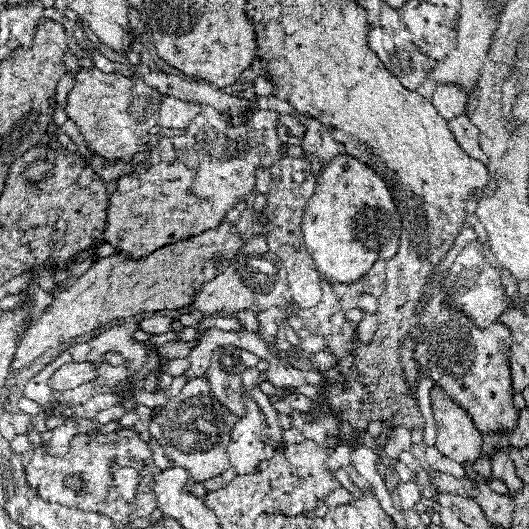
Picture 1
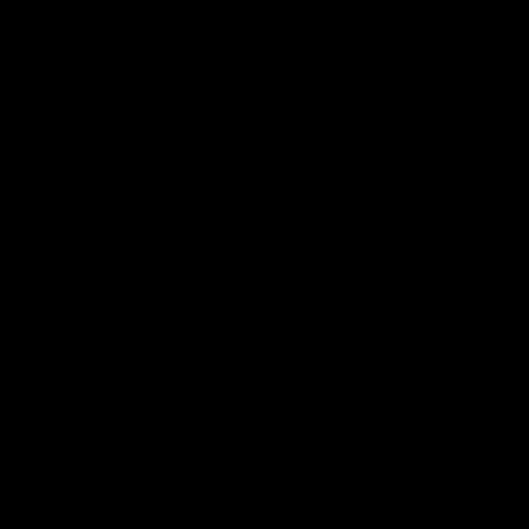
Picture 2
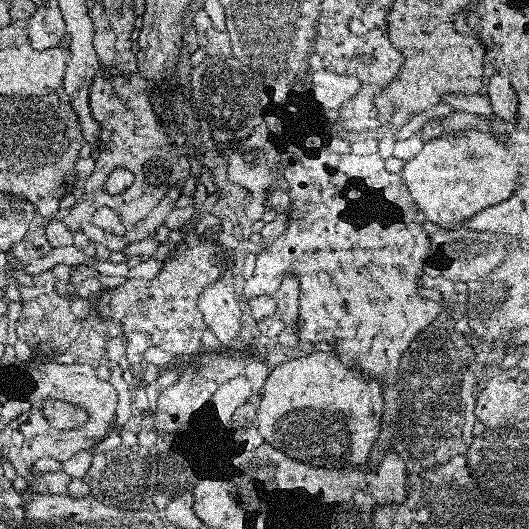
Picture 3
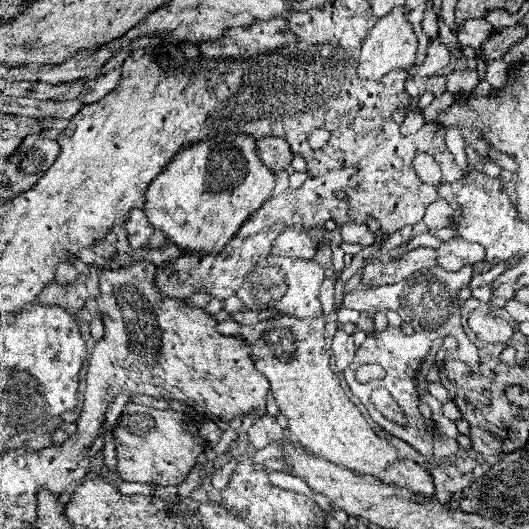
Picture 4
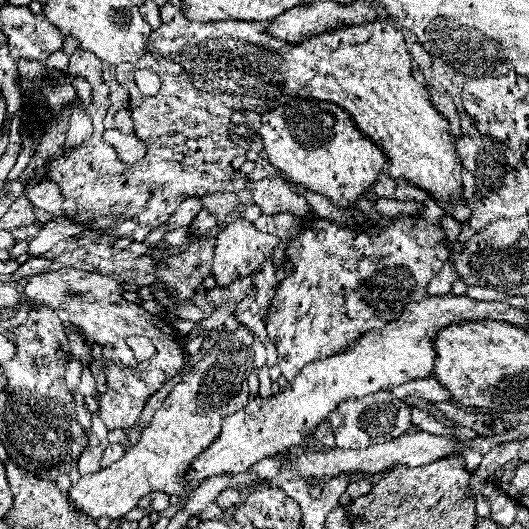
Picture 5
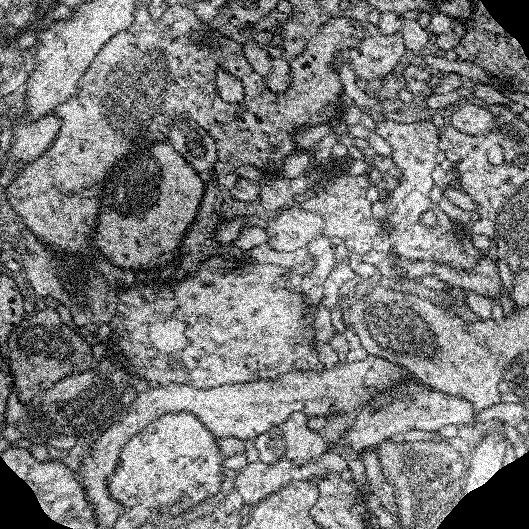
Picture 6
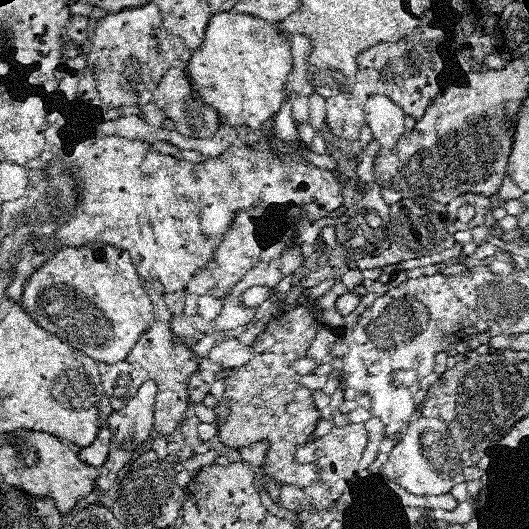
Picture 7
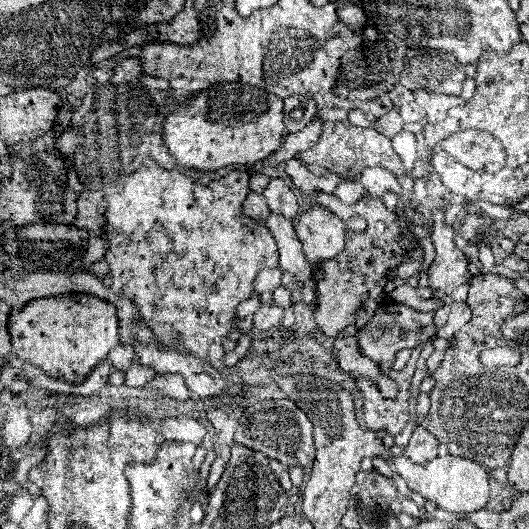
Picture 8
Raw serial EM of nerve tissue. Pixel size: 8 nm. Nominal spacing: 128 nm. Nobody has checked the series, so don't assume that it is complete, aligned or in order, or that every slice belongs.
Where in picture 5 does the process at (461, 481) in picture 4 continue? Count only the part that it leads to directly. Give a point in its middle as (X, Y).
(111, 453)

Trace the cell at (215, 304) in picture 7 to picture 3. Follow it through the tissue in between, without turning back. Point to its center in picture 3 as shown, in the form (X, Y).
(263, 304)

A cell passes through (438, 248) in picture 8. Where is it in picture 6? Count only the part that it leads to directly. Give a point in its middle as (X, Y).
(414, 146)

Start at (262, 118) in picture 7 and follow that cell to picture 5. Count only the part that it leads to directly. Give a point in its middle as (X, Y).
(493, 366)

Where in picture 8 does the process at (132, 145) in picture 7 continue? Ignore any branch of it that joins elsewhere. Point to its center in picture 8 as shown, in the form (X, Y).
(176, 246)

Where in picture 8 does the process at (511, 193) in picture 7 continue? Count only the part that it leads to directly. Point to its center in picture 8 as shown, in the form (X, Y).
(282, 472)

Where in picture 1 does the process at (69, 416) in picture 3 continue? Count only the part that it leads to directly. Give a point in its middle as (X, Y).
(314, 54)

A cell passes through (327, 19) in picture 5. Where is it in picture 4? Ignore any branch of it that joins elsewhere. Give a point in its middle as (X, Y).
(267, 37)

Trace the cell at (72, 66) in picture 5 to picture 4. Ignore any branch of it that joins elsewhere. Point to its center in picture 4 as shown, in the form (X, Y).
(437, 60)

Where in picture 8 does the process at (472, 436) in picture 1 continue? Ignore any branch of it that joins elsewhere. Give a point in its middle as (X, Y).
(429, 12)

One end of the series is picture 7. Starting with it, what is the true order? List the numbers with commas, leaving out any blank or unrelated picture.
7, 3, 8, 6, 5, 4, 1

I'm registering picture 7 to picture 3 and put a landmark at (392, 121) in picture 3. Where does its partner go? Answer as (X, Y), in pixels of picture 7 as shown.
(333, 87)

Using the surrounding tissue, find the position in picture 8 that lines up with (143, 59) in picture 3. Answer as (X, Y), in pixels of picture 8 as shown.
(354, 459)

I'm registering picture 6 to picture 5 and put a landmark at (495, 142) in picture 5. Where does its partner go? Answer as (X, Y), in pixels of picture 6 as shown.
(18, 329)

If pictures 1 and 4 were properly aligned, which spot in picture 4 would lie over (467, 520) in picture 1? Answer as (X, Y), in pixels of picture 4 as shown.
(463, 14)

